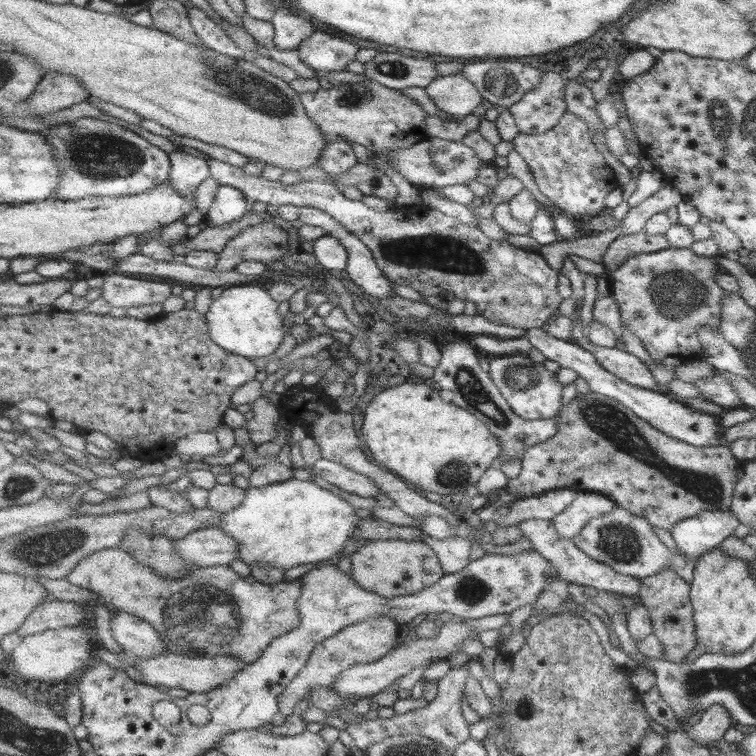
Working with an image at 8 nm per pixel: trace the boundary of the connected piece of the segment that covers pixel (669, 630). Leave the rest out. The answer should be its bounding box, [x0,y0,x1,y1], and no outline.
[637,569,697,663]

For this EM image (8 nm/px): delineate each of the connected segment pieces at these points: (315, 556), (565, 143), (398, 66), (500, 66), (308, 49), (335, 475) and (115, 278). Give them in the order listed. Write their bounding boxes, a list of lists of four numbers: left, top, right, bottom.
[[222,479,359,571],[513,110,618,218],[365,52,440,90],[460,58,543,108],[298,30,360,73],[314,457,383,497],[103,273,172,309]]

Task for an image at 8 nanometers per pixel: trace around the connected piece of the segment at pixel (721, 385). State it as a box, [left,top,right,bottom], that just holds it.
[692,376,745,409]

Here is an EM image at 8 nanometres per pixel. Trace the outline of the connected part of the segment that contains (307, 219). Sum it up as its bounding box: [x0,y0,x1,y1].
[299,207,394,298]

